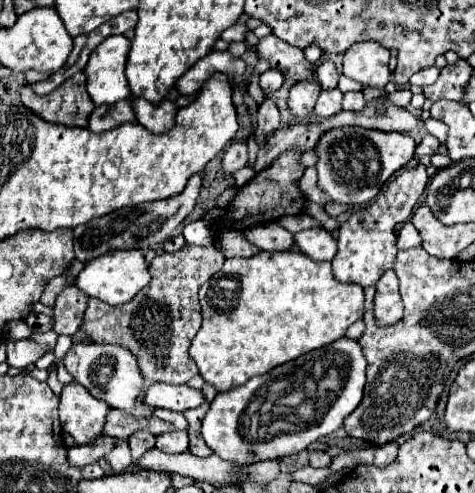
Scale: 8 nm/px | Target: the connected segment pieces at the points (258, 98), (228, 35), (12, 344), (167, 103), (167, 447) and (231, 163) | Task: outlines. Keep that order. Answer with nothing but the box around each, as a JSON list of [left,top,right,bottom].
[[248,73,263,105],[222,24,248,42],[6,330,58,368],[132,98,178,134],[156,430,188,454],[222,140,248,174]]

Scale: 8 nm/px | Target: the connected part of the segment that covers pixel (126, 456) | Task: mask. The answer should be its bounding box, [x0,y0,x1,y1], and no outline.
[104,440,132,474]

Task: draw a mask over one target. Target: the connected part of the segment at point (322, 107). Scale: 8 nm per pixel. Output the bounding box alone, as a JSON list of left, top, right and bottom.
[316,90,342,118]

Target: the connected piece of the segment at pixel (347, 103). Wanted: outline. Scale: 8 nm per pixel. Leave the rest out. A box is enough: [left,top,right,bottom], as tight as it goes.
[344,92,366,110]

